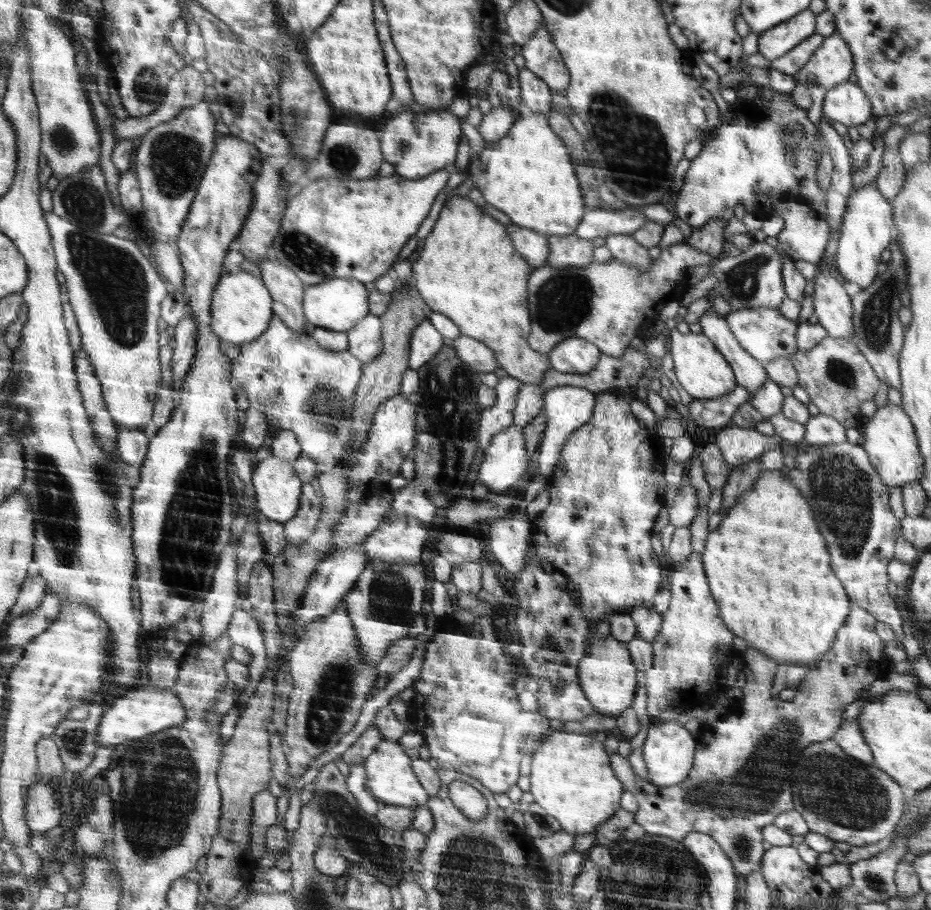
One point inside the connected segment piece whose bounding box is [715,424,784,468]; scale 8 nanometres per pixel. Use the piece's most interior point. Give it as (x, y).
(738, 446)

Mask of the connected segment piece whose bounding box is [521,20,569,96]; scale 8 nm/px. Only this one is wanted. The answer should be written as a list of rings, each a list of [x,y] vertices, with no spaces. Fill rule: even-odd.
[[[546,21],[538,25],[536,33],[521,46],[526,69],[542,78],[554,93],[565,96],[569,86],[569,72],[560,51],[556,50],[552,35],[546,27]]]

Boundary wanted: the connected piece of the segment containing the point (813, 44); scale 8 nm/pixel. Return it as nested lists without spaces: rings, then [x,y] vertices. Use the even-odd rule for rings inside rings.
[[[815,32],[812,36],[808,36],[808,38],[802,40],[800,44],[794,46],[792,50],[780,56],[780,58],[771,60],[769,68],[775,68],[780,72],[786,73],[786,75],[796,75],[796,72],[798,72],[798,70],[812,58],[816,50],[820,48],[824,39],[825,36]]]

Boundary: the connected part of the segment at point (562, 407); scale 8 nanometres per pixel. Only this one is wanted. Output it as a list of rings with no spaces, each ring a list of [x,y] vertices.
[[[557,386],[550,388],[543,396],[543,410],[546,414],[547,426],[544,427],[543,441],[538,452],[538,472],[546,477],[554,474],[562,458],[563,447],[566,446],[568,438],[576,430],[591,422],[595,414],[598,393],[590,392],[588,389],[574,386]]]

